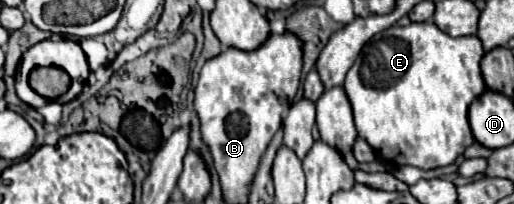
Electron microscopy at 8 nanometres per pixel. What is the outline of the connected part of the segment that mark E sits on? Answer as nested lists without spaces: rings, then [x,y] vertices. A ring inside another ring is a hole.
[[[429,20],[429,22],[421,22],[421,24],[411,22],[409,26],[397,26],[397,24],[395,24],[395,26],[387,28],[385,32],[377,34],[377,36],[361,50],[359,58],[355,60],[355,64],[353,64],[353,68],[349,70],[349,74],[347,74],[347,78],[345,78],[345,84],[343,84],[343,88],[347,86],[347,96],[349,96],[349,102],[351,102],[351,106],[353,106],[353,116],[355,116],[355,126],[357,126],[359,136],[361,136],[363,140],[367,140],[367,144],[375,150],[375,154],[377,154],[381,160],[385,160],[385,162],[389,162],[389,164],[411,164],[411,166],[417,166],[417,168],[421,168],[421,170],[433,170],[433,168],[441,168],[441,166],[453,164],[453,162],[455,162],[459,156],[463,156],[463,152],[475,142],[473,132],[471,132],[471,128],[469,128],[467,110],[469,110],[469,104],[471,104],[477,96],[481,96],[481,92],[485,90],[485,80],[483,80],[481,68],[479,68],[483,54],[485,54],[485,50],[483,50],[483,44],[481,44],[481,40],[479,40],[477,36],[451,38],[449,34],[441,32],[441,30],[437,28],[437,24],[431,22],[431,20]]]

